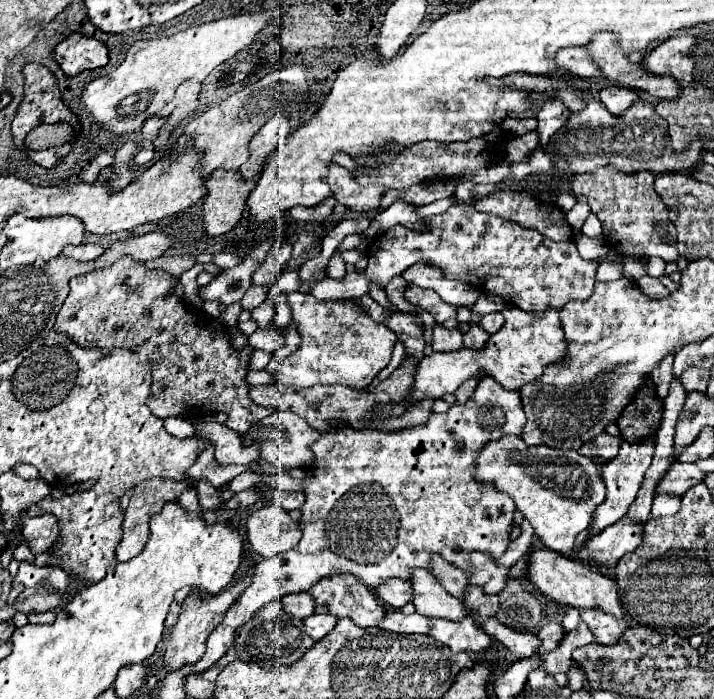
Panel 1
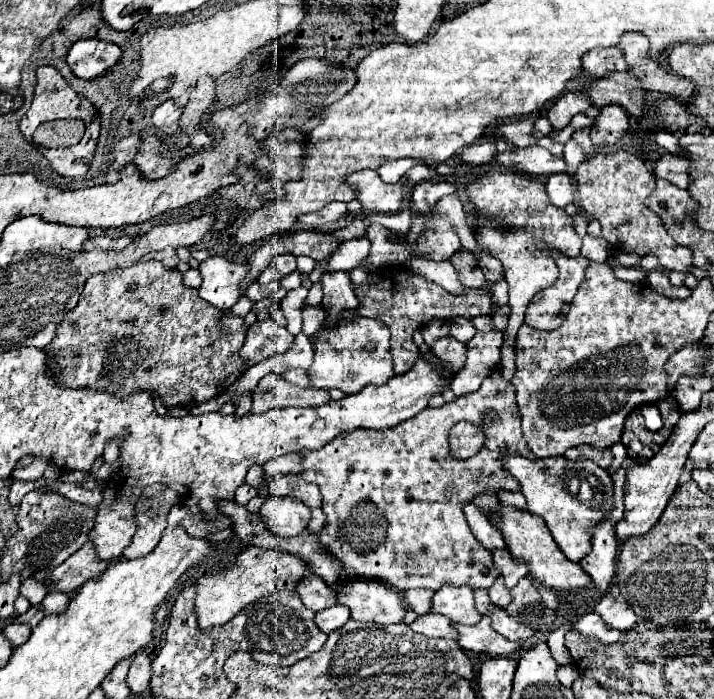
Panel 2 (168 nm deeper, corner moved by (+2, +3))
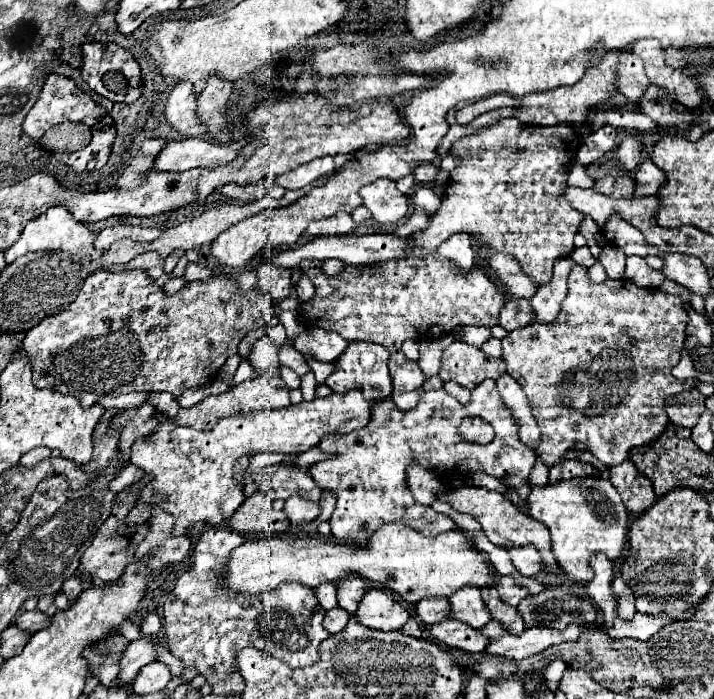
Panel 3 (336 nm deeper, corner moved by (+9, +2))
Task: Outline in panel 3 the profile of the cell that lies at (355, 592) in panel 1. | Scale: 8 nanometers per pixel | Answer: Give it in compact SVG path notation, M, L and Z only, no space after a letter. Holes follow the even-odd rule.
M369 589L367 595L363 595L363 601L359 601L359 609L353 617L365 627L395 631L405 625L409 611L385 589Z

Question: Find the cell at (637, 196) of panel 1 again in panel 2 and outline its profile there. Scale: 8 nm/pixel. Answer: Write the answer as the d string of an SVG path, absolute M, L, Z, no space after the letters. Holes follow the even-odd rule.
M624 148L612 150L610 154L588 156L578 166L576 180L582 208L600 222L602 236L614 250L634 252L640 256L656 254L664 270L690 274L690 268L694 266L690 248L684 248L678 242L674 242L672 236L662 228L658 216L654 216L654 212L650 212L644 206L646 196L656 188L656 178L638 156Z

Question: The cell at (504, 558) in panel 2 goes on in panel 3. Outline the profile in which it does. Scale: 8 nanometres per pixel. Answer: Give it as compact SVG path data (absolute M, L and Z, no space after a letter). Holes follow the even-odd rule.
M533 545L527 547L513 547L509 549L509 557L517 569L519 575L523 577L535 577L541 571L541 555Z

